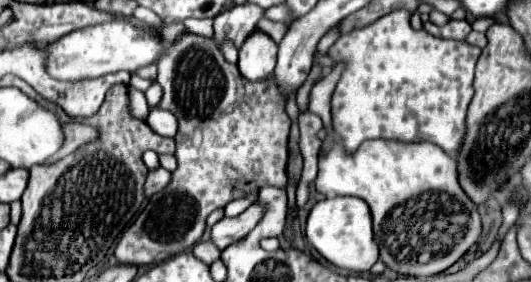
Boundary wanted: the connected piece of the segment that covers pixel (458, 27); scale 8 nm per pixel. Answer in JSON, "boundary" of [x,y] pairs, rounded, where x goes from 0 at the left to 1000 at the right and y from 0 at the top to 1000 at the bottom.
{"boundary":[[[846,71],[838,92],[819,92],[804,74],[797,85],[797,99],[815,128],[849,135],[849,142],[876,142],[887,113],[887,85],[879,71]]]}

